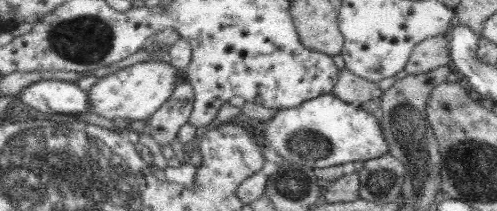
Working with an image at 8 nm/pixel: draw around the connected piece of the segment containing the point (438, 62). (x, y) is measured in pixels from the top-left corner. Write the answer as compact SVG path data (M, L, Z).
M444 34L427 37L415 45L405 70L410 75L418 75L442 66L451 66L449 40Z

